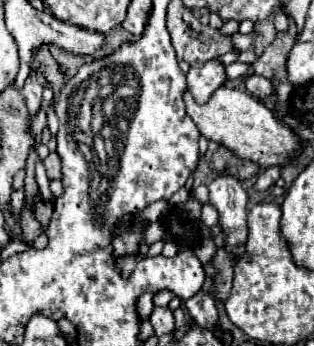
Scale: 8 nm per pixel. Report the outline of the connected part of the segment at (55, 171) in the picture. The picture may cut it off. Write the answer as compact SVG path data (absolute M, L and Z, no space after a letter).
M50 152L48 158L44 160L44 166L46 166L46 172L48 172L48 178L50 180L60 180L60 156L56 152Z

